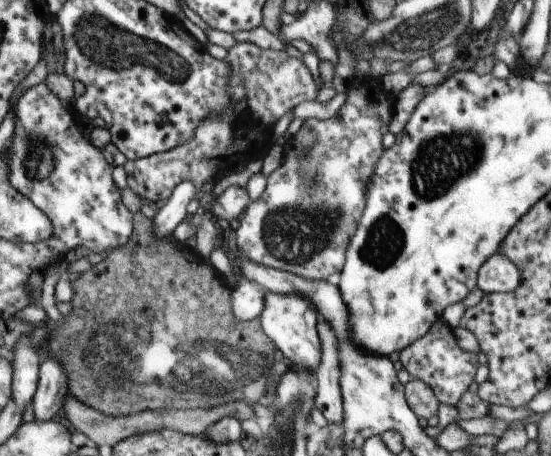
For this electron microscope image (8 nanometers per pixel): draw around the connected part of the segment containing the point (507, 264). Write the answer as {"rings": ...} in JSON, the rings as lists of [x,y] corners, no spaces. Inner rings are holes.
{"rings":[[[494,253],[481,264],[478,273],[478,288],[485,294],[493,292],[512,292],[521,280],[521,273],[513,262],[501,253]]]}

